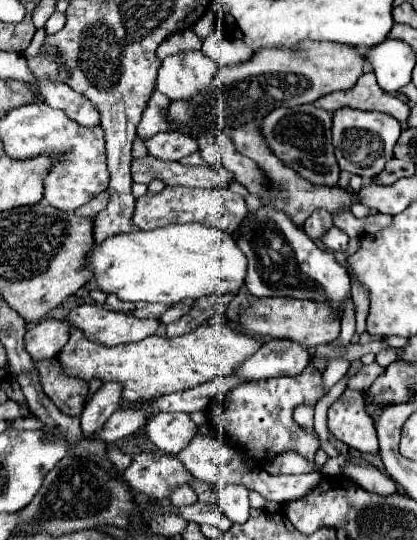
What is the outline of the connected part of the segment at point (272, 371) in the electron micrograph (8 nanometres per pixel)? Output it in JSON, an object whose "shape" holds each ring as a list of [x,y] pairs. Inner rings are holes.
{"shape":[[[268,340],[234,372],[242,380],[296,376],[310,364],[308,352],[290,340]]]}

